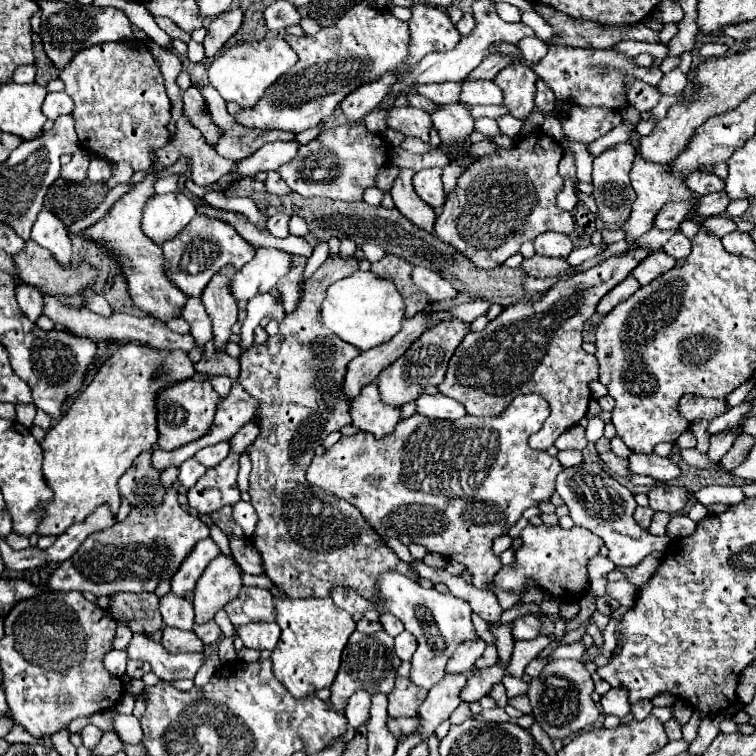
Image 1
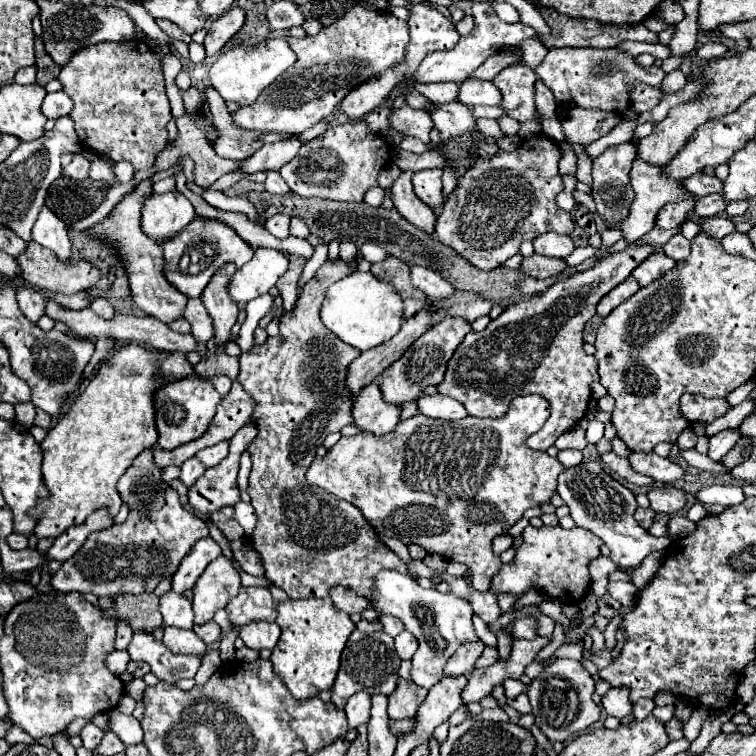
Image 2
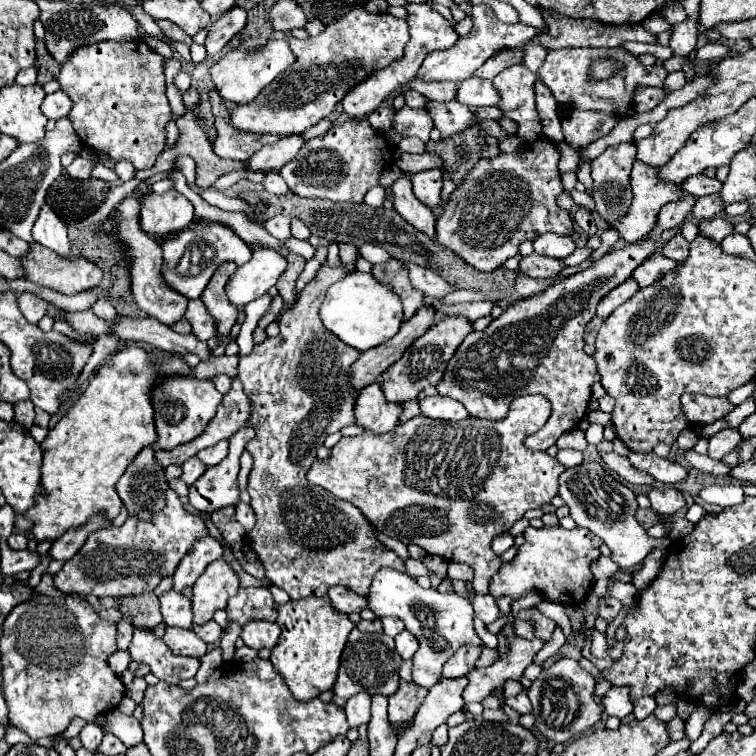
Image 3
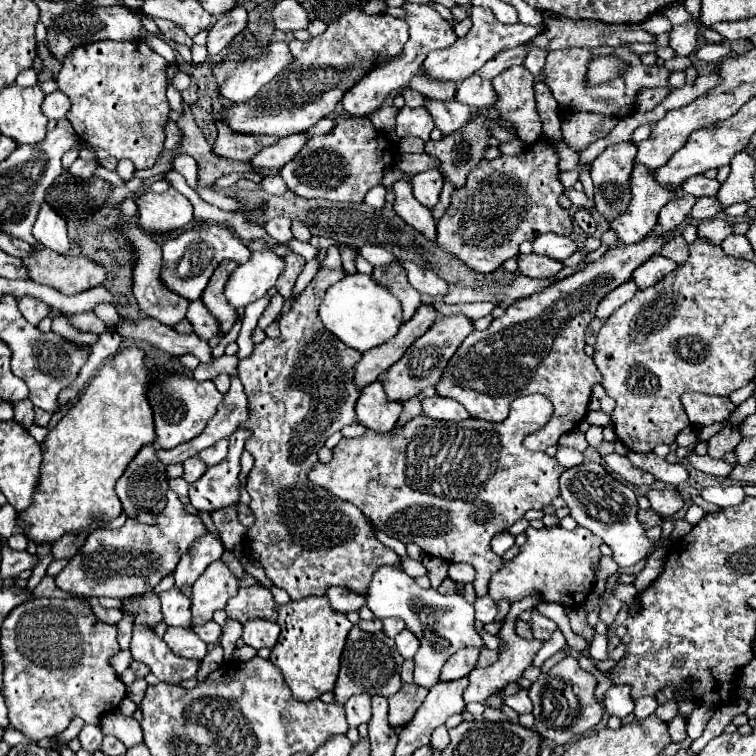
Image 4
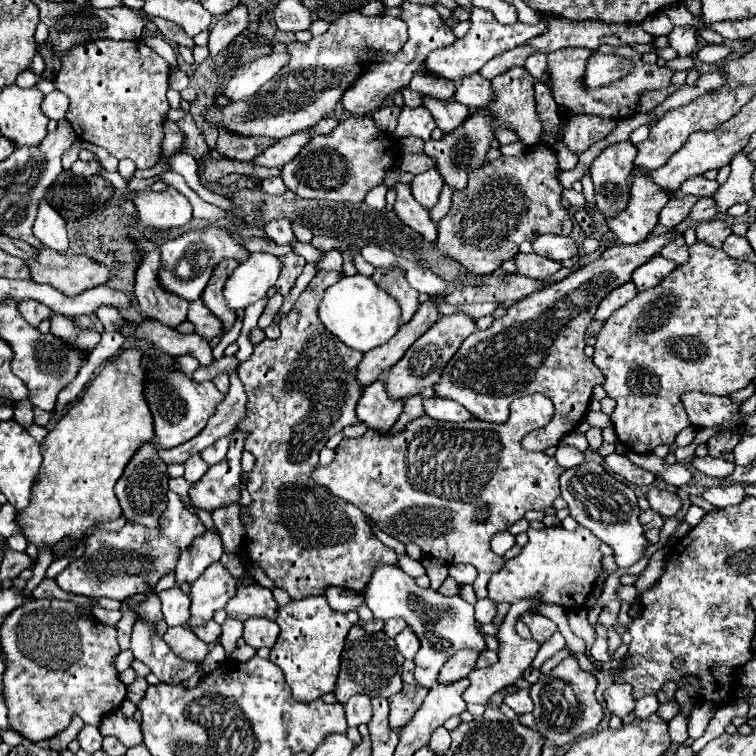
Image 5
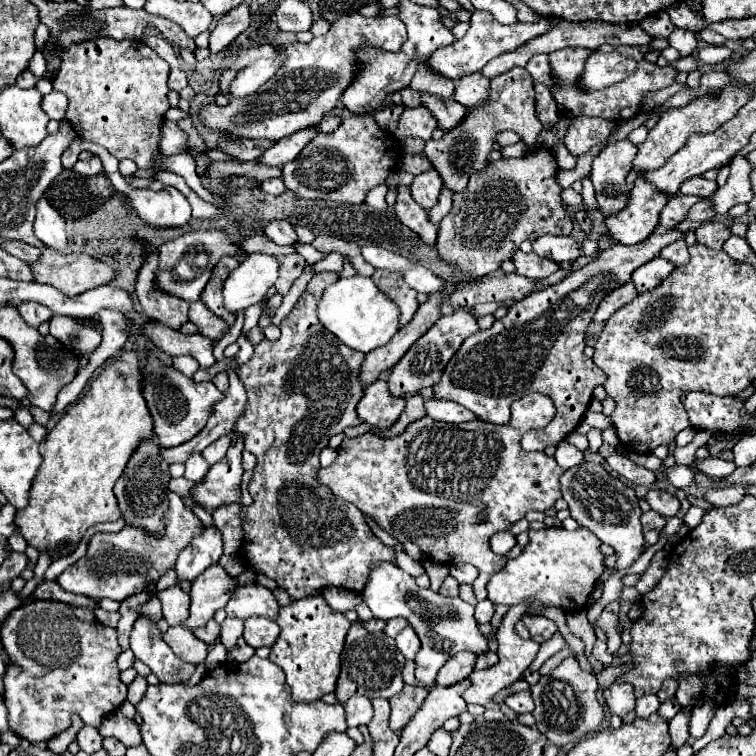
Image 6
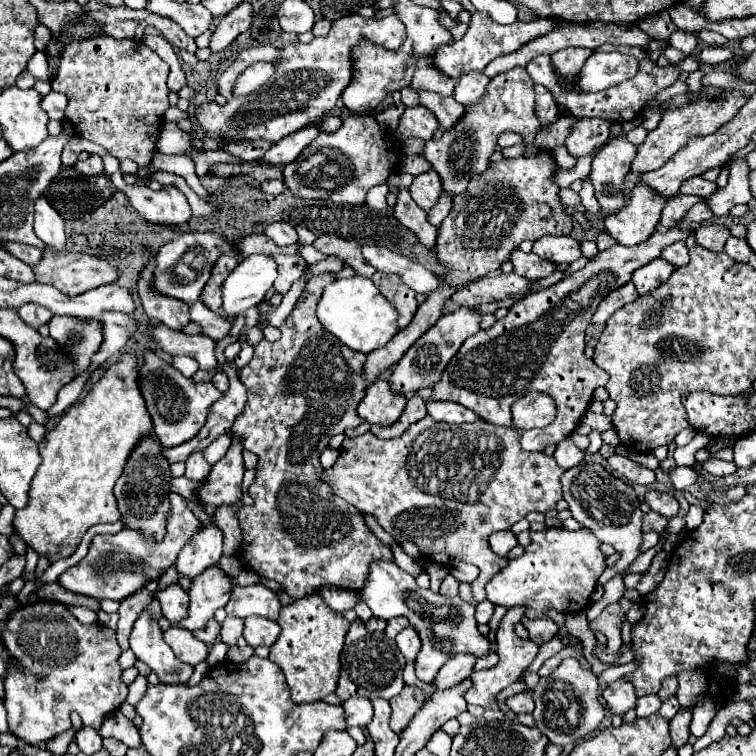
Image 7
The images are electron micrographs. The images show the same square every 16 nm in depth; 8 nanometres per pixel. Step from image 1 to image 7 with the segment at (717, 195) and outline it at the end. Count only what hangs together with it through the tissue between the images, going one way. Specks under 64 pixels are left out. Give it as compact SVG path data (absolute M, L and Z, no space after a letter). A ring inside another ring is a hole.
M700 200L700 204L694 204L690 210L688 210L688 214L686 214L686 222L698 222L698 224L702 224L702 222L708 222L708 220L712 220L714 216L712 216L712 210L708 208L708 202L706 200Z

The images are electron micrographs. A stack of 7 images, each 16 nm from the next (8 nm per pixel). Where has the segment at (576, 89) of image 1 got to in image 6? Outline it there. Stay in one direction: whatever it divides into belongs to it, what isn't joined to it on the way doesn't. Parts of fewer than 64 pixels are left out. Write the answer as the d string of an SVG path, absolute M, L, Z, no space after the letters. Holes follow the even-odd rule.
M600 46L598 52L618 52L618 54L624 54L632 60L636 60L636 70L632 76L628 76L626 80L618 82L618 84L612 84L608 88L602 88L602 90L594 90L594 92L586 92L580 88L580 78L582 78L582 68L588 60L588 56L592 54L592 50L588 48L564 48L564 50L558 50L558 52L552 52L548 54L548 60L550 60L550 72L554 76L554 84L556 84L556 92L554 92L554 100L568 108L574 116L580 116L580 114L586 114L586 116L604 116L608 120L628 120L632 116L636 116L640 112L640 104L642 104L642 98L648 94L648 92L654 92L654 90L660 90L660 88L666 88L674 82L674 76L676 76L676 70L670 68L670 66L656 66L656 64L650 64L650 62L644 62L644 54L638 52L636 48L632 46L620 46L620 48L612 48L610 46Z

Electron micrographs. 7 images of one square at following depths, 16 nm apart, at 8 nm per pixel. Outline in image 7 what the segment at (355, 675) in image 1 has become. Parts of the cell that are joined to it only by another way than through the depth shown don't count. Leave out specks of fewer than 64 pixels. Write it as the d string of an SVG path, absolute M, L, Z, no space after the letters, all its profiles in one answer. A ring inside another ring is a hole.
M362 620L352 622L344 650L342 650L342 672L336 686L336 696L340 702L356 696L368 696L368 698L392 698L402 692L402 670L404 670L406 658L396 648L394 640L388 640L382 632L368 632L364 628Z

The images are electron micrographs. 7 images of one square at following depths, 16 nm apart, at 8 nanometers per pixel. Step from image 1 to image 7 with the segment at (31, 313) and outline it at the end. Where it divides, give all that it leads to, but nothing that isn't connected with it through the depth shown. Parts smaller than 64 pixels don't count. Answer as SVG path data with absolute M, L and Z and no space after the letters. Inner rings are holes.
M22 304L18 308L22 320L32 326L32 328L40 328L42 324L46 324L52 318L52 312L48 312L46 308L40 308L40 304Z

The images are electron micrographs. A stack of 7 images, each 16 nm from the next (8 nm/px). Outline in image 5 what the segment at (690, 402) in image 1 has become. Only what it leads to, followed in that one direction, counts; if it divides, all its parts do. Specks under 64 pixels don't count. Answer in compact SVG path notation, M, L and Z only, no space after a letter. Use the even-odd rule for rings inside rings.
M688 392L682 396L684 410L690 418L690 424L696 428L706 428L706 426L722 426L722 428L738 428L744 424L736 422L736 410L740 404L732 402L730 398L720 398L712 394L702 394L702 392Z

